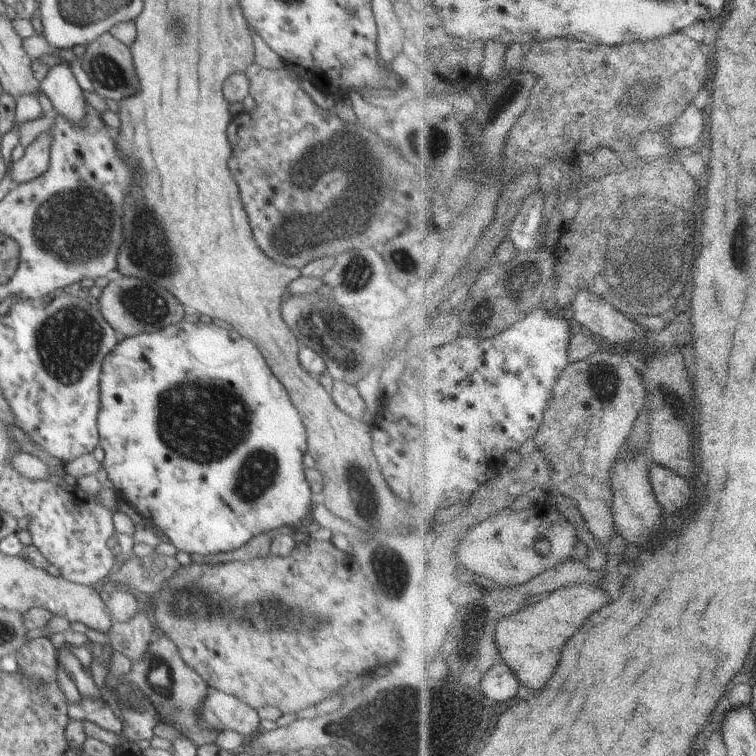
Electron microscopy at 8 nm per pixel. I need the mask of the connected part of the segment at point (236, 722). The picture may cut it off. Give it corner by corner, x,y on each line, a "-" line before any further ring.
208,687
206,702
200,708
200,726
214,728
218,733
234,730
245,738
260,731
260,718
255,709
237,700
234,696

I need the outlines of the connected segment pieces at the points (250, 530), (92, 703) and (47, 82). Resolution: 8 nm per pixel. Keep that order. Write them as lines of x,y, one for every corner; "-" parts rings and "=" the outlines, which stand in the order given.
186,321
165,325
151,333
134,334
125,337
116,345
103,360
100,377
100,408
98,412
99,444
106,453
101,463
108,473
108,479
114,486
114,491
132,504
146,521
152,522
162,531
170,543
189,555
220,554
220,552
237,550
245,546
254,536
264,532
275,532
280,526
300,525
307,516
311,519
302,524
303,530
313,522
311,506
314,503
312,490
305,478
302,466
304,452
306,452
306,432
304,422
297,408
294,408
285,386
271,371
269,363
251,340
244,338
238,331
228,330
216,324
=
80,694
78,704
67,704
69,720
89,721
98,727
118,734
123,729
122,721
114,714
109,704
102,698
92,700
=
57,64
48,69
40,82
41,91
48,96
54,113
62,115
73,126
82,125
87,117
84,90
67,64

